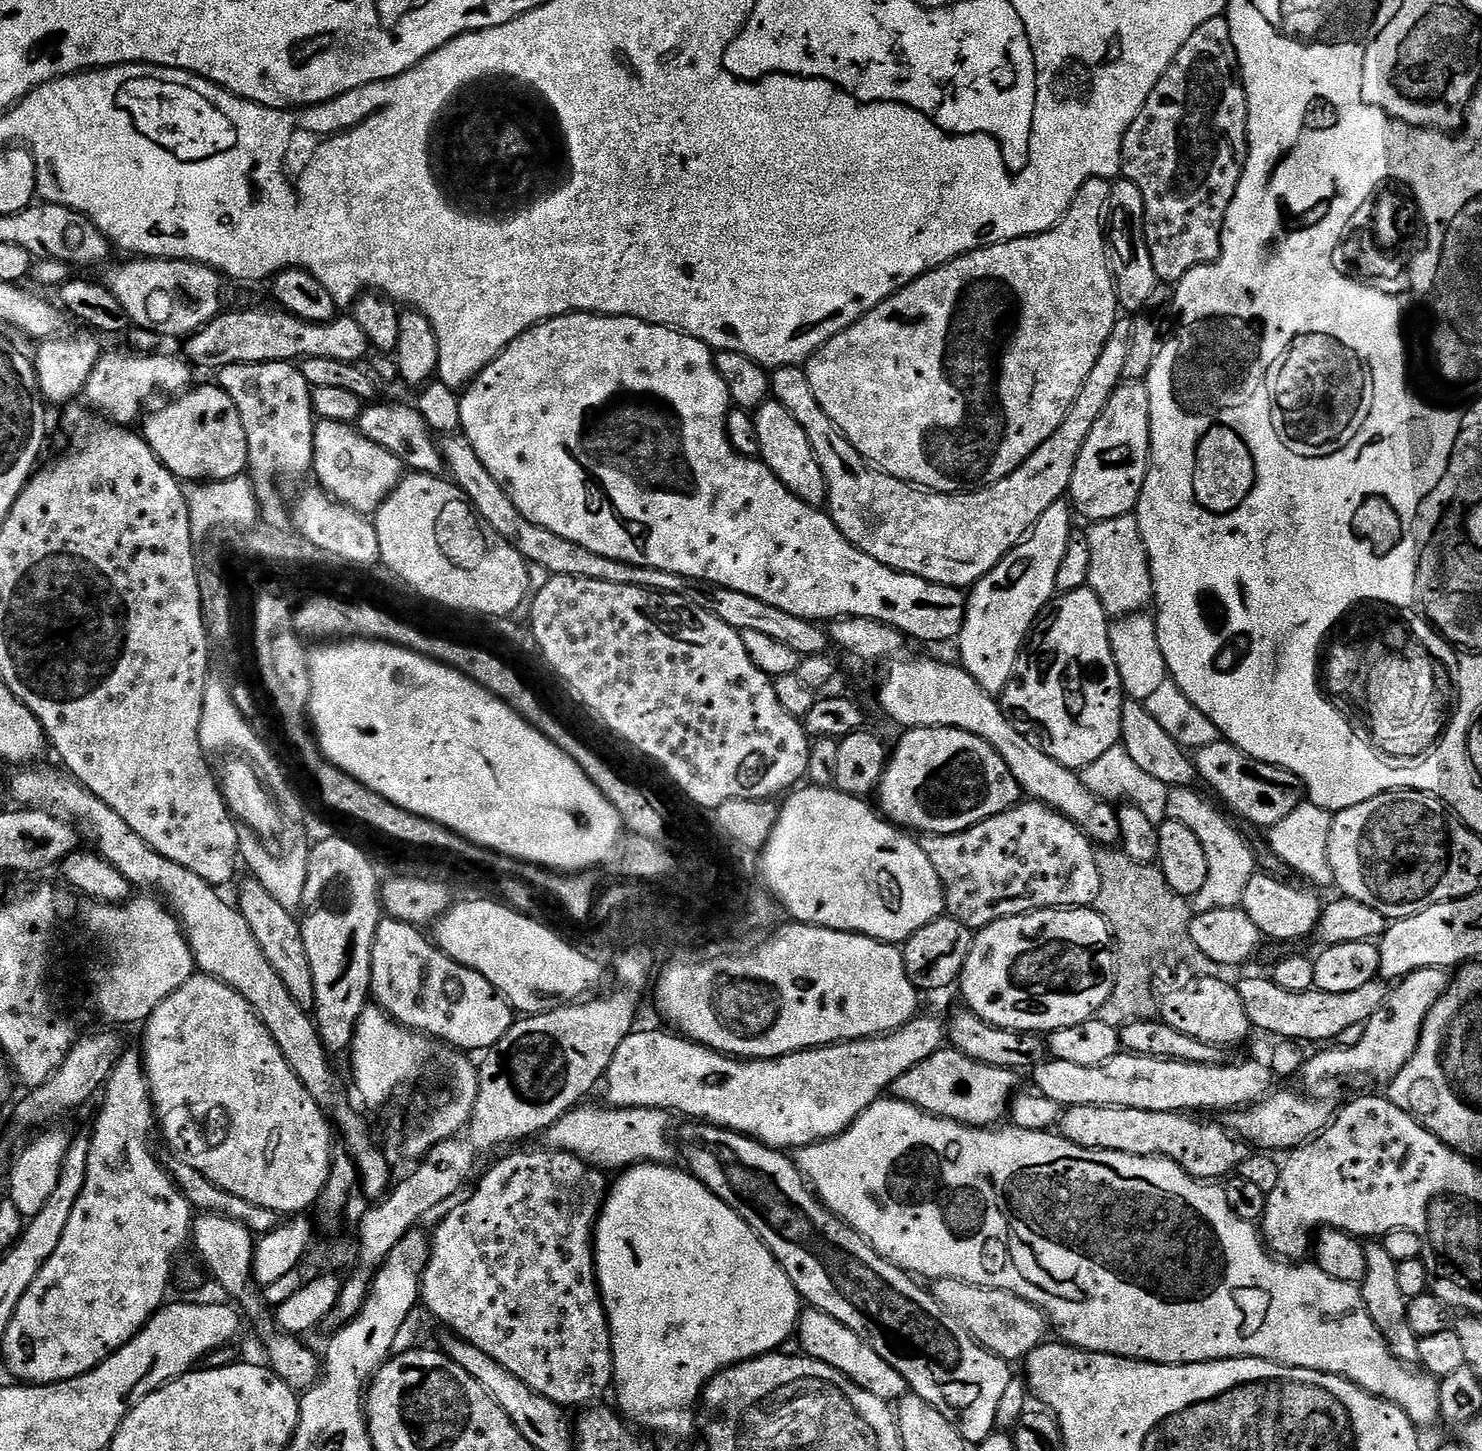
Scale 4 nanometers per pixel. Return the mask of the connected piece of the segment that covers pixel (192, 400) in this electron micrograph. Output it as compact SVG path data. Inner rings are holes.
M215 383L193 386L187 392L175 397L165 408L160 408L152 417L143 421L142 435L144 441L154 450L154 454L176 475L181 482L215 482L229 480L241 475L248 466L248 443L246 430L242 430L242 418L238 414L238 406L234 406L234 398L226 394L226 390Z

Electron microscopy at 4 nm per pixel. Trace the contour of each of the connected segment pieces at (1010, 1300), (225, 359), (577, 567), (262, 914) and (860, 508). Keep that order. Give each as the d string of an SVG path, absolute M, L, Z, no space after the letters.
M937 1280L931 1285L930 1294L938 1306L975 1344L981 1344L990 1354L1015 1362L1023 1361L1040 1344L1045 1343L1050 1324L1043 1312L1012 1292L997 1288L981 1288L979 1284L967 1284L961 1280Z
M244 308L241 312L228 312L228 310L221 311L220 315L215 316L212 321L206 326L202 326L197 332L192 333L191 336L187 337L186 343L188 344L184 348L183 355L186 357L189 364L195 366L197 369L200 368L213 368L213 370L219 370L226 366L234 366L235 364L265 364L266 362L282 362L287 360L289 362L299 362L306 358L334 358L338 362L346 362L347 364L354 364L363 361L363 356L370 352L370 345L366 334L362 334L362 326L358 326L358 322L351 316L351 314L340 314L337 315L335 320L326 322L325 324L311 324L306 322L302 318L297 316L291 316L289 312L283 310L275 310L276 312L263 312L260 308Z
M453 434L443 437L438 444L441 455L444 457L444 467L447 475L453 484L468 497L473 508L476 509L481 521L487 527L492 528L522 558L529 564L542 566L549 576L569 576L570 578L590 578L598 582L614 582L622 586L638 586L639 588L651 588L653 592L666 592L669 596L685 596L692 604L696 604L702 610L713 612L721 618L733 618L732 616L773 616L776 618L776 628L774 635L778 642L783 642L790 646L801 658L805 656L818 656L825 651L826 632L819 628L815 619L807 616L795 616L786 614L786 610L778 610L778 606L766 606L766 602L758 602L758 598L750 598L750 594L738 594L738 590L720 588L716 584L711 584L705 580L687 580L684 576L670 574L666 570L654 570L653 568L643 568L627 564L614 558L606 558L602 554L594 554L594 550L586 550L586 546L578 546L578 542L570 542L570 538L558 538L551 530L546 530L546 526L538 526L530 522L510 502L506 490L490 478L490 470L482 466L482 458L474 454L474 446L462 434Z
M248 878L241 886L238 907L250 930L254 930L254 938L258 938L262 954L266 954L266 962L270 962L270 966L274 966L274 974L282 978L282 986L286 986L290 998L306 1010L314 1009L314 974L310 971L310 958L306 958L306 942L302 942L300 921L293 909L279 904L270 895L270 890L254 878Z
M1117 319L1110 338L1106 338L1106 346L1102 346L1102 354L1098 354L1098 362L1094 362L1094 370L1090 370L1090 378L1086 378L1078 398L1072 403L1072 408L1058 426L1058 430L1054 430L1054 434L1050 434L1050 438L1046 438L1046 442L1042 442L1042 446L1038 446L1038 450L1034 450L1034 454L1030 454L1030 458L1026 458L1026 462L1022 462L1018 470L1014 470L989 488L971 492L930 492L907 484L905 480L894 478L869 464L862 454L858 454L858 450L854 450L854 446L842 435L838 426L830 422L830 414L826 414L826 410L818 406L818 398L814 398L814 390L810 390L810 378L806 378L799 363L793 362L790 366L771 369L770 396L782 406L786 406L798 426L806 430L806 438L810 438L814 458L818 458L818 466L822 466L822 474L826 477L826 511L838 526L838 530L842 530L842 534L854 547L870 554L870 558L882 562L895 572L905 572L929 580L932 584L945 584L951 588L968 590L983 576L990 574L990 570L994 570L998 562L1002 562L1006 553L1031 532L1038 518L1042 518L1042 514L1046 514L1046 510L1050 510L1054 502L1065 499L1066 493L1072 487L1072 475L1080 447L1086 442L1090 430L1094 430L1094 422L1098 422L1110 394L1114 394L1114 390L1124 380L1126 354L1130 354L1131 333L1131 319Z

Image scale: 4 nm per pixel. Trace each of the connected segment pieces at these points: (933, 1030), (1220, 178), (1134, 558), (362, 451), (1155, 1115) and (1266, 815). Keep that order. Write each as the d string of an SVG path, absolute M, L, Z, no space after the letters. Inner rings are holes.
M923 1014L895 1028L893 1032L869 1036L867 1040L845 1040L839 1044L827 1044L824 1048L807 1048L769 1060L733 1058L668 1032L633 1030L629 1033L618 1046L606 1073L607 1103L613 1108L658 1108L681 1112L684 1116L693 1116L693 1121L739 1132L767 1148L777 1150L799 1150L839 1136L875 1100L881 1099L887 1093L884 1091L887 1088L889 1091L896 1080L906 1074L906 1070L918 1066L918 1062L930 1058L946 1044L945 1021Z
M1224 16L1210 18L1210 22L1202 22L1202 26L1198 26L1198 30L1194 30L1194 34L1190 34L1190 38L1186 38L1186 46L1182 46L1182 50L1178 50L1172 65L1166 70L1166 74L1162 74L1162 78L1158 82L1158 86L1154 86L1150 98L1146 98L1146 106L1142 106L1138 118L1134 118L1134 122L1130 122L1122 142L1122 158L1120 159L1122 176L1123 179L1134 182L1134 186L1138 186L1138 189L1142 190L1144 237L1150 250L1150 262L1154 262L1154 274L1159 283L1175 286L1180 283L1181 278L1190 274L1190 270L1203 264L1212 264L1220 257L1220 239L1224 233L1226 210L1230 210L1230 202L1238 190L1238 182L1244 173L1244 163L1247 157L1248 96L1244 93L1244 81L1240 75L1240 59L1236 57L1234 38L1230 34L1227 19Z
M1129 514L1098 520L1087 529L1088 545L1090 546L1090 564L1087 587L1102 602L1109 617L1131 617L1145 611L1144 607L1154 600L1152 591L1152 568L1148 565L1148 551L1140 533L1140 521L1135 515Z
M320 420L314 430L312 472L316 476L315 483L339 504L345 504L355 512L374 514L380 509L380 503L400 485L406 469L386 446L378 446L378 442L363 436L359 427Z
M1074 1106L1064 1108L1058 1121L1059 1135L1079 1148L1109 1148L1111 1152L1134 1154L1135 1156L1165 1156L1173 1160L1186 1174L1195 1180L1220 1182L1231 1177L1240 1163L1250 1154L1249 1145L1228 1131L1222 1124L1203 1124L1203 1119L1193 1118L1183 1112L1151 1112L1134 1110L1126 1106Z
M1227 742L1195 749L1194 763L1199 779L1204 779L1224 799L1225 806L1234 815L1241 816L1246 823L1261 830L1273 828L1278 822L1282 822L1282 818L1286 818L1290 810L1302 803L1305 795L1304 785L1293 772L1256 760Z

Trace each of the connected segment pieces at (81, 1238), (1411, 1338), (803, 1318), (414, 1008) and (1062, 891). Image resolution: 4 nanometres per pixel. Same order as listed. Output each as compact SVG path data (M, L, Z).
M126 1050L120 1060L112 1068L108 1083L102 1089L104 1101L100 1104L100 1113L96 1116L96 1125L90 1131L90 1162L86 1162L86 1186L82 1186L82 1194L78 1194L78 1202L74 1202L74 1211L70 1213L70 1222L66 1222L66 1234L62 1234L62 1242L50 1254L46 1266L38 1270L38 1278L30 1282L30 1290L22 1294L14 1314L10 1318L10 1326L6 1326L6 1338L2 1342L4 1348L4 1364L13 1372L17 1381L25 1384L57 1384L70 1378L78 1378L86 1374L91 1368L96 1368L110 1354L114 1354L134 1334L144 1327L144 1323L165 1303L164 1295L168 1292L168 1284L174 1280L174 1265L176 1255L189 1243L190 1233L194 1225L194 1209L190 1201L180 1192L172 1176L160 1164L160 1157L152 1153L152 1131L158 1128L156 1109L152 1106L152 1095L148 1085L148 1076L144 1073L144 1062L139 1051Z
M1380 1242L1369 1243L1365 1247L1364 1254L1366 1274L1364 1281L1358 1287L1368 1311L1368 1317L1374 1322L1378 1334L1382 1334L1382 1338L1388 1343L1393 1356L1409 1366L1419 1365L1418 1342L1420 1337L1414 1334L1414 1330L1410 1330L1410 1318L1406 1318L1409 1300L1404 1297L1402 1289L1398 1287L1398 1264L1394 1258L1390 1258L1390 1254L1386 1254L1384 1245Z
M811 1306L805 1307L800 1313L798 1340L799 1336L799 1351L803 1355L838 1370L842 1375L854 1381L862 1390L889 1402L899 1401L901 1396L909 1395L910 1389L902 1378L902 1374L898 1374L898 1370L894 1370L894 1366L890 1366L890 1362L886 1362L886 1358L874 1354L874 1350L870 1350L870 1346L866 1346L866 1342L862 1342L862 1338L858 1338L858 1334L854 1334L854 1330L850 1330L846 1326L842 1326L842 1322L830 1318L830 1314L820 1312Z
M391 918L381 919L374 934L372 951L371 999L391 1020L417 1034L438 1039L462 1050L484 1052L496 1046L514 1023L514 1010L496 988L477 971L462 967L450 959L431 939L423 936L415 924Z
M1021 802L1015 808L1008 808L1002 814L978 822L972 828L967 828L965 832L959 832L953 836L929 836L924 834L919 837L918 843L920 849L926 854L926 858L930 858L930 866L934 866L938 878L944 883L944 902L947 915L954 917L958 922L962 922L962 926L966 926L970 930L985 928L990 926L990 922L998 922L1007 916L1037 912L1040 908L1087 908L1095 905L1096 895L1100 893L1100 875L1096 865L1097 849L1079 826L1067 820L1061 812L1047 808L1045 804Z

